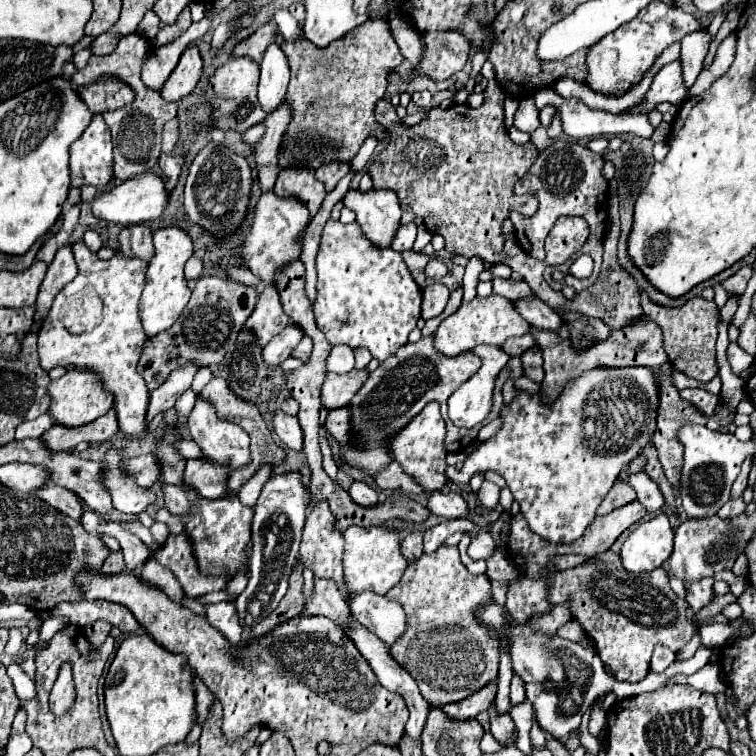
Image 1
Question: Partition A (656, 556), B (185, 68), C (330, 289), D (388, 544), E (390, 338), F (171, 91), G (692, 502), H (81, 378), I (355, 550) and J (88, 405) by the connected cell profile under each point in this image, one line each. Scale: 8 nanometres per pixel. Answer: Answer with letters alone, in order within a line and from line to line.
A
B F
C E
D I
G
H J

